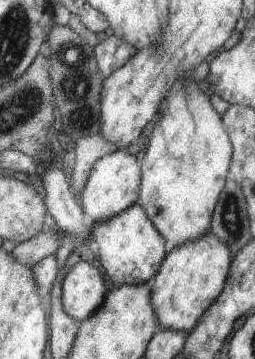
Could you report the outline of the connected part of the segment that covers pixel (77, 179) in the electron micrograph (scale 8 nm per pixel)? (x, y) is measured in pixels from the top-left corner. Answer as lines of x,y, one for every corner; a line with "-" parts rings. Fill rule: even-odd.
94,135
90,137
82,137
75,141
73,148
74,164
70,173
70,189
73,195
76,195
76,200
79,199
82,189
88,180
89,172
92,165
113,151
122,151
125,148
118,148
108,141
104,141
104,137

